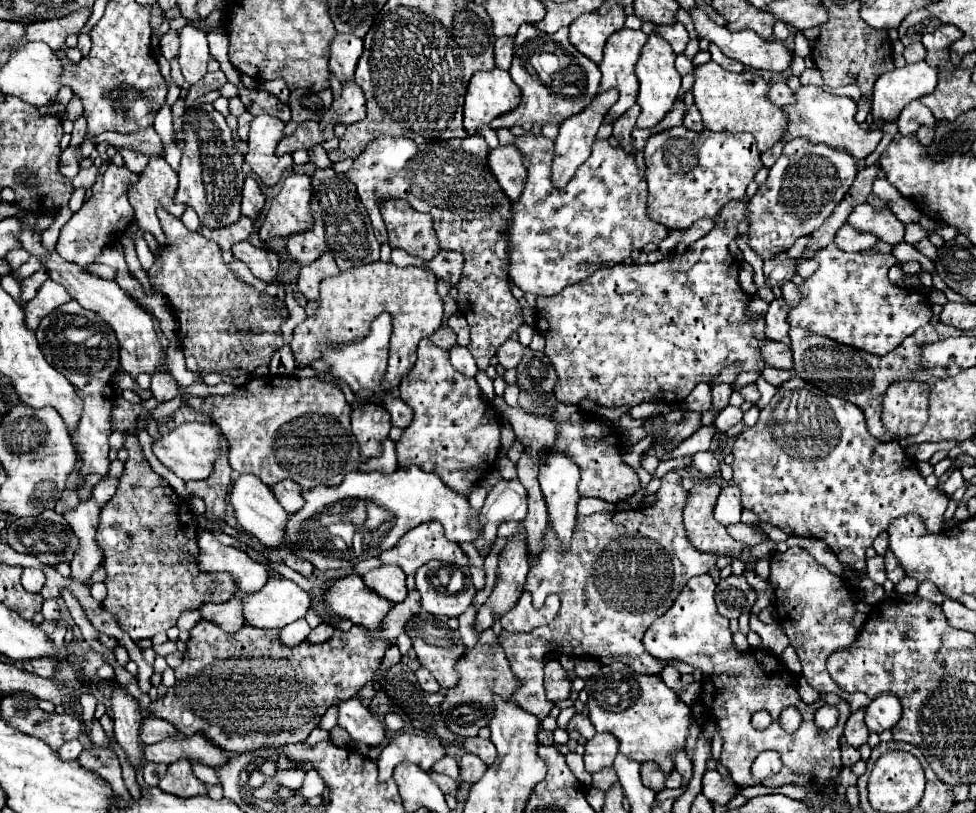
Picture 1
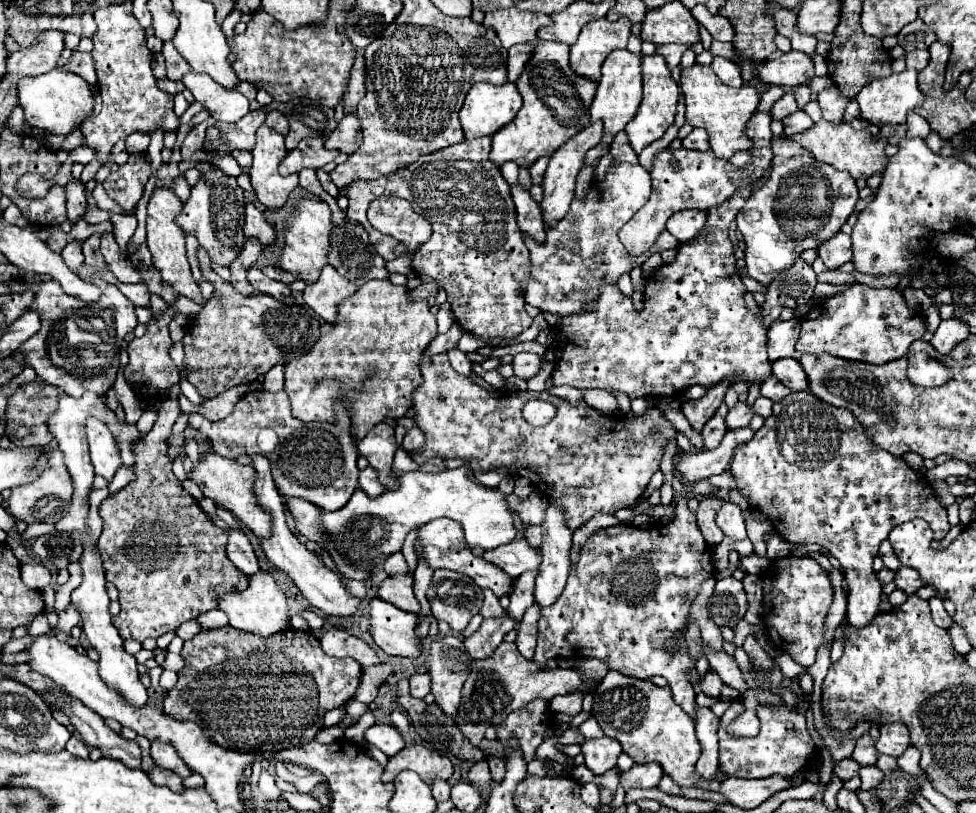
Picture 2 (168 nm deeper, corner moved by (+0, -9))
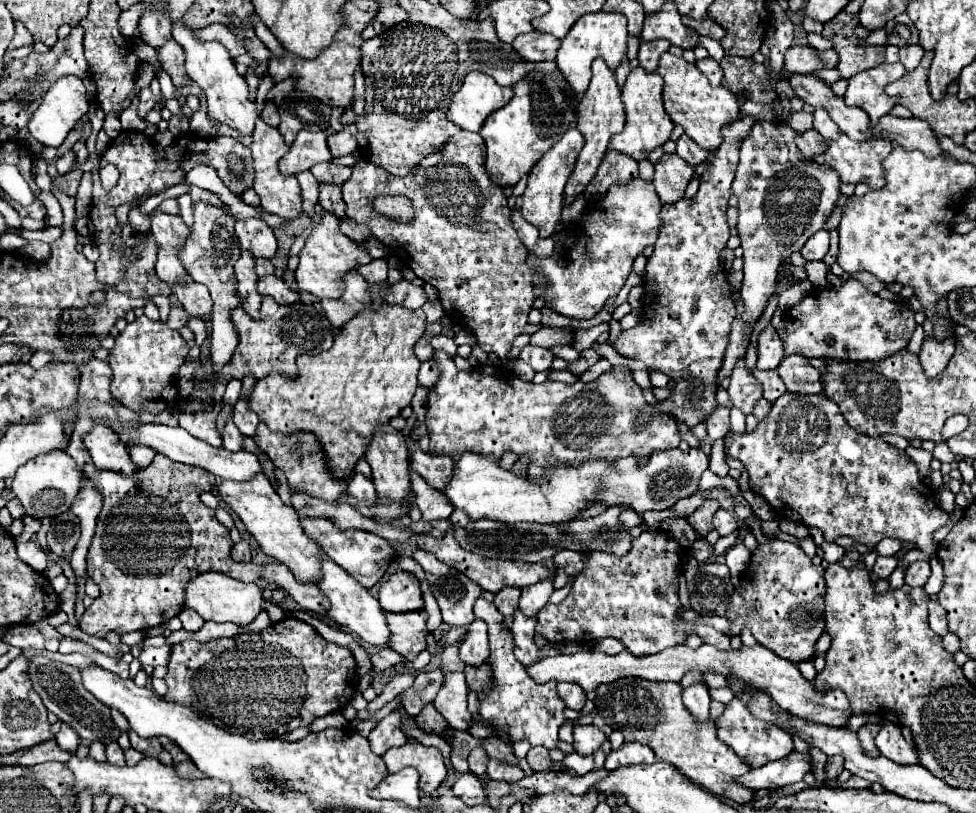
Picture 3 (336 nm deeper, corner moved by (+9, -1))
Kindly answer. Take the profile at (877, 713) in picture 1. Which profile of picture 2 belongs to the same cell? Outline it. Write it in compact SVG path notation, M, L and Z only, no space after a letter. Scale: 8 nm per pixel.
M884 724L880 728L880 738L876 742L876 748L880 754L898 758L904 754L904 750L910 746L910 734L908 728L902 724Z

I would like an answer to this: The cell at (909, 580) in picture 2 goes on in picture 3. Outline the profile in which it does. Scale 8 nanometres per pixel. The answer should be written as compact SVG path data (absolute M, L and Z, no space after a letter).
M927 560L913 562L905 570L905 584L907 586L923 586L931 574L931 566Z

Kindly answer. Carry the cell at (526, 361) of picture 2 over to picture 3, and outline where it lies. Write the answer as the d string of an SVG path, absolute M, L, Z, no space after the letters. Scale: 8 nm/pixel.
M523 346L521 352L519 352L519 358L523 362L527 362L535 372L541 372L541 370L549 370L551 368L551 360L553 360L553 354L545 348L539 348L539 346Z

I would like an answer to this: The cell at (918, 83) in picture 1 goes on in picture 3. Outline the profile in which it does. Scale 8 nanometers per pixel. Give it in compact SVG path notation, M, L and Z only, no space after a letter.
M883 62L875 68L853 74L847 80L847 92L843 96L845 104L859 106L861 110L865 110L871 118L871 126L875 126L879 118L889 114L899 100L897 96L885 94L885 86L899 80L905 72L907 70L901 62L895 62L895 64Z

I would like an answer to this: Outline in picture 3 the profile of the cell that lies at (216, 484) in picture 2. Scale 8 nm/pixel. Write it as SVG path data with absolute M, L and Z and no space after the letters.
M255 474L247 482L219 480L217 492L219 500L223 500L241 518L267 556L287 564L299 582L317 582L317 574L321 574L321 568L317 566L317 554L321 554L321 550L305 536L305 532L301 532L297 512L281 502L275 488L263 474Z

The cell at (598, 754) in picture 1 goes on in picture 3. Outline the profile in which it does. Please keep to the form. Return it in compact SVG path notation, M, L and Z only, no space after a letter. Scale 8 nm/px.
M593 724L573 728L573 746L579 756L593 756L605 740L607 736Z

